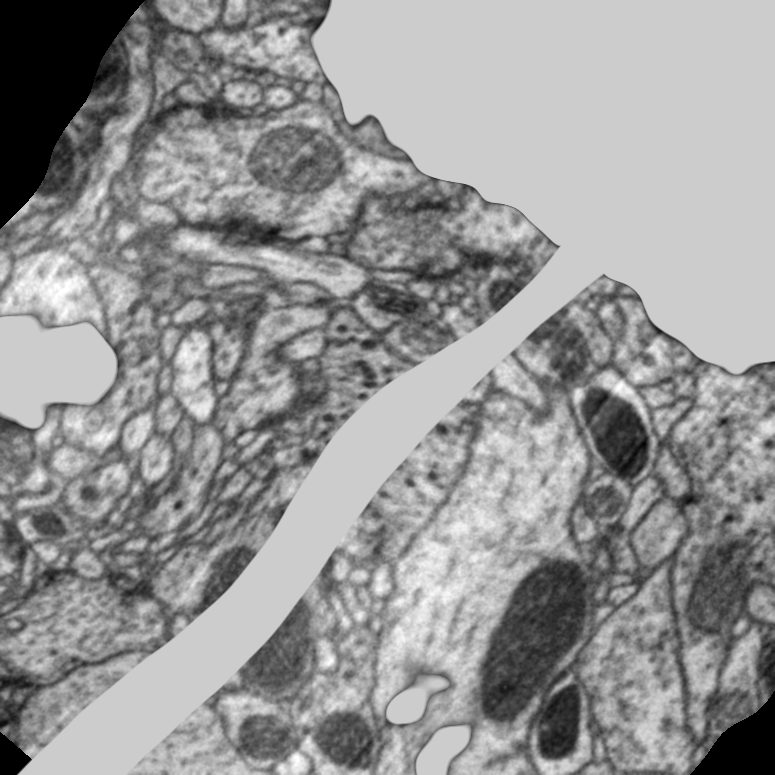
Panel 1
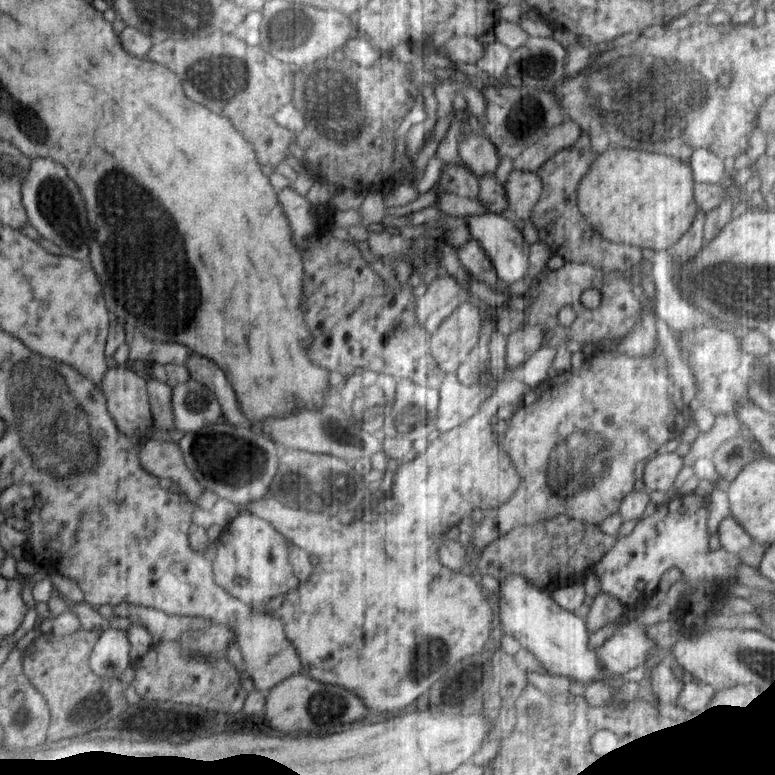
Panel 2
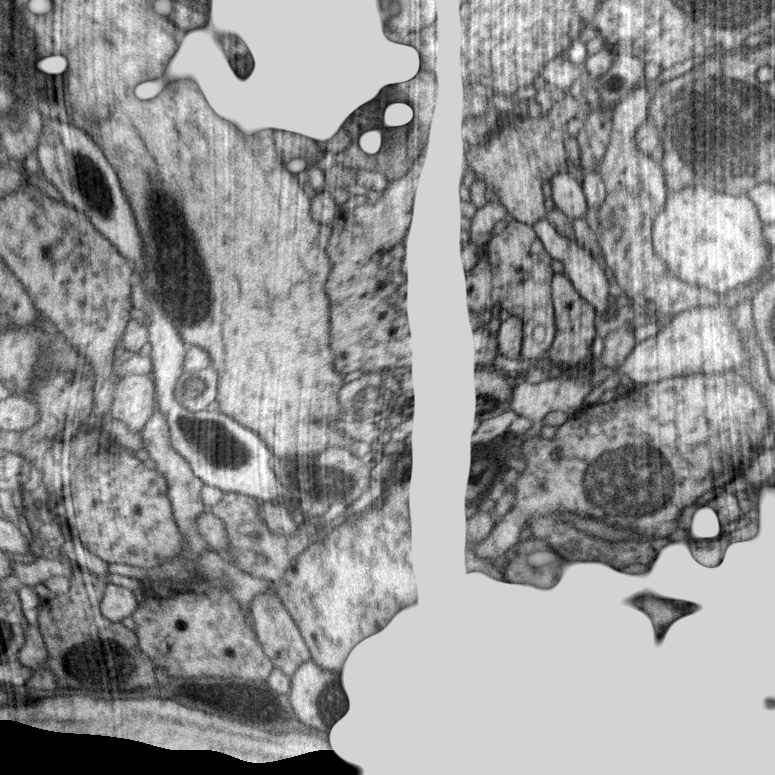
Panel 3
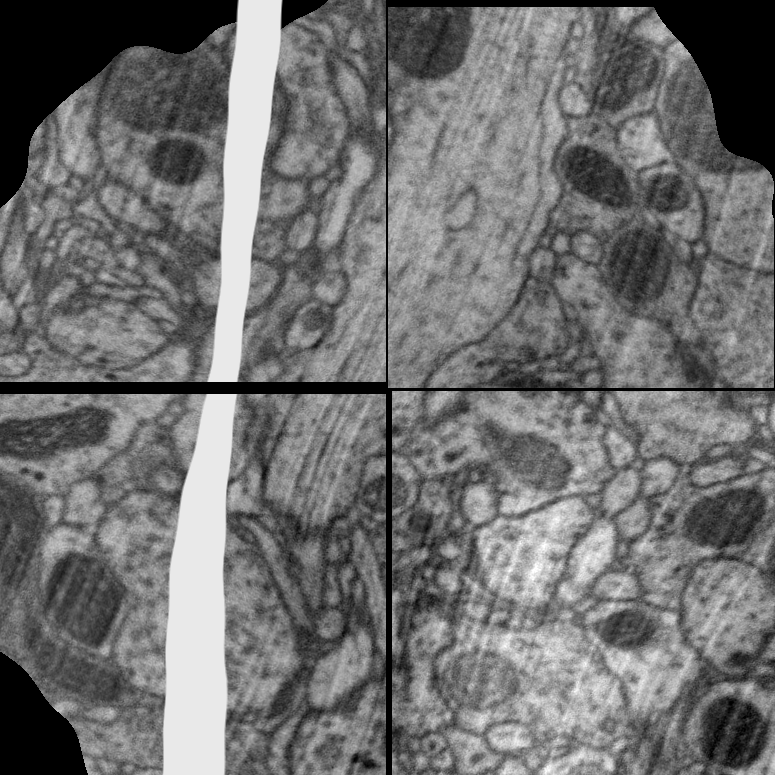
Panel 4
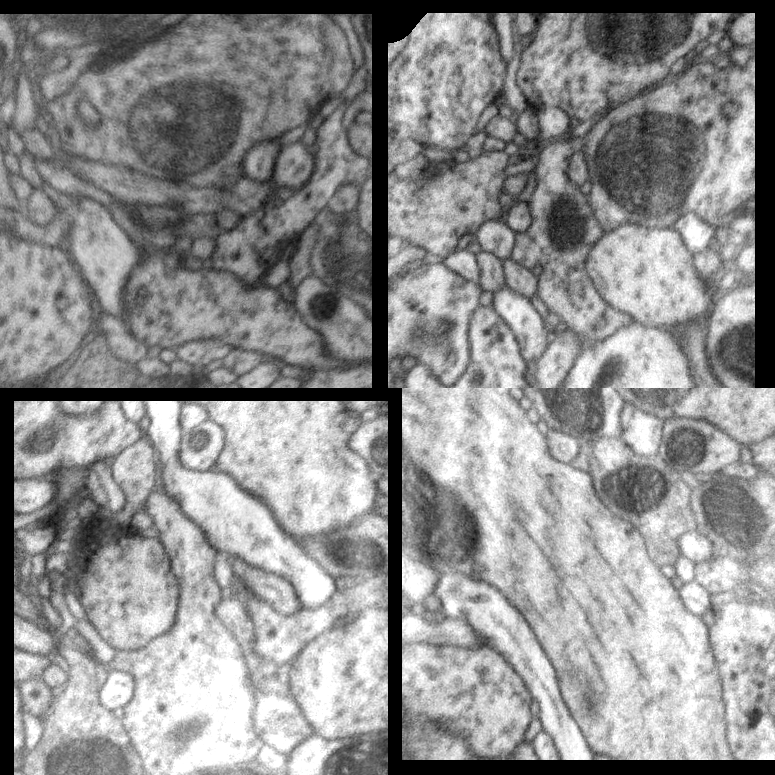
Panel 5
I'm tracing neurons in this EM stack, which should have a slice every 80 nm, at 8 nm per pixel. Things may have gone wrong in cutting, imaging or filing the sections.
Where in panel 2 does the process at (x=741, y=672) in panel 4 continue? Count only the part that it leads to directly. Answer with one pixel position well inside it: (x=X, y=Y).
(x=645, y=199)

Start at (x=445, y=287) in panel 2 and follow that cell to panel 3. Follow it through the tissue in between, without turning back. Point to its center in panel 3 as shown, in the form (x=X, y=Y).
(x=510, y=336)

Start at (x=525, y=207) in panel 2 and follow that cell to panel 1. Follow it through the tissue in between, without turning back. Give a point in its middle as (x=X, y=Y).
(x=134, y=435)

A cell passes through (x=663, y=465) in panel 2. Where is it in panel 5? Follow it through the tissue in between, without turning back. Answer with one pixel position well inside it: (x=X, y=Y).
(x=295, y=166)

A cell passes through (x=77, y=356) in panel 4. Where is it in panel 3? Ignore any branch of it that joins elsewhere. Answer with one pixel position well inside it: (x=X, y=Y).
(x=115, y=505)

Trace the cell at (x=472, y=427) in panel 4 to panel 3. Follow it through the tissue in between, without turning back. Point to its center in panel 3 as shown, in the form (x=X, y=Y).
(x=516, y=274)

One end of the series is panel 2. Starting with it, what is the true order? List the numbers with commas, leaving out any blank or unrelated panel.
2, 1, 3, 5, 4

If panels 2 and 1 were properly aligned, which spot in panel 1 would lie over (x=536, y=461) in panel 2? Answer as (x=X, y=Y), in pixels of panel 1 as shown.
(x=323, y=189)

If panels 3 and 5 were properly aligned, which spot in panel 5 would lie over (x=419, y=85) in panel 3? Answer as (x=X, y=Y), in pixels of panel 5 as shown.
(x=772, y=493)

